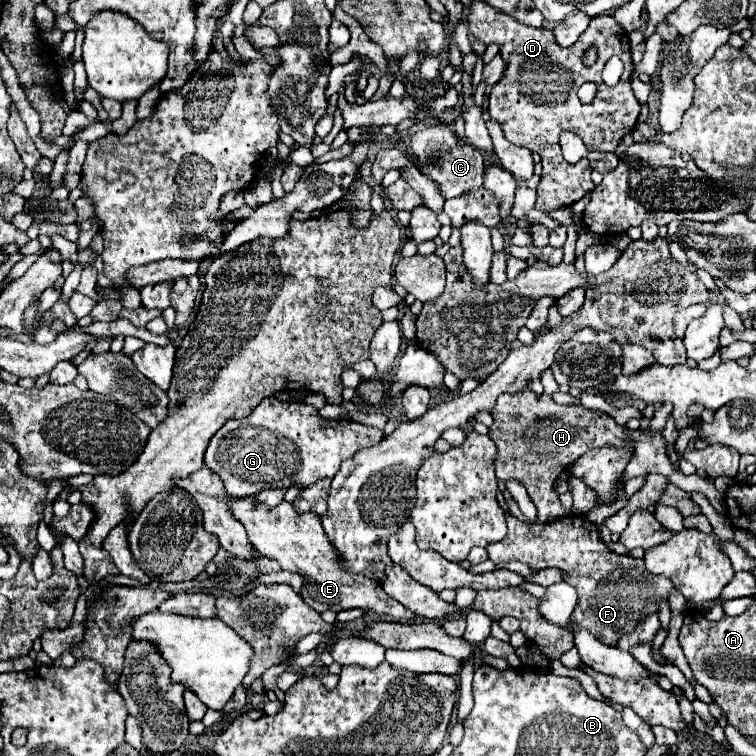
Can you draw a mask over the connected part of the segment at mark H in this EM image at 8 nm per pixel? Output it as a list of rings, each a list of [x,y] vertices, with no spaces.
[[[524,390],[520,394],[502,394],[492,410],[494,424],[490,426],[490,438],[498,446],[498,464],[496,464],[496,476],[498,480],[518,480],[526,486],[532,502],[538,508],[538,522],[554,522],[562,516],[566,516],[566,510],[562,508],[558,494],[554,492],[554,482],[558,476],[570,468],[574,460],[578,460],[584,452],[590,448],[604,448],[604,446],[614,446],[614,448],[634,448],[634,438],[628,434],[626,426],[616,424],[608,414],[600,410],[586,410],[582,406],[560,406],[556,404],[550,396],[546,394],[536,394],[532,390]]]

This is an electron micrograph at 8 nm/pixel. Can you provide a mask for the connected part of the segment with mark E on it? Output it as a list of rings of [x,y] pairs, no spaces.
[[[228,496],[226,504],[230,504],[232,516],[244,524],[248,532],[248,540],[254,544],[258,552],[278,560],[282,570],[298,572],[304,578],[306,590],[302,590],[302,598],[316,612],[326,612],[326,610],[340,612],[350,608],[364,608],[364,610],[374,610],[378,614],[390,614],[398,620],[410,620],[416,616],[396,600],[390,600],[390,596],[382,592],[382,586],[376,584],[376,580],[370,580],[362,574],[350,574],[338,564],[338,554],[334,546],[328,542],[318,514],[314,512],[300,514],[294,508],[294,504],[286,500],[282,500],[274,508],[268,508],[262,502],[258,502],[256,496],[246,496],[246,498]]]

